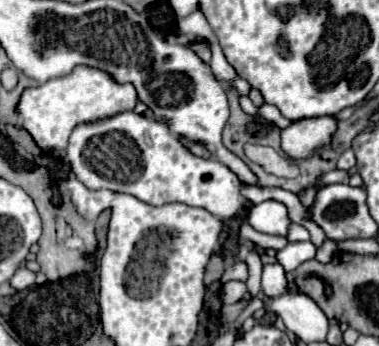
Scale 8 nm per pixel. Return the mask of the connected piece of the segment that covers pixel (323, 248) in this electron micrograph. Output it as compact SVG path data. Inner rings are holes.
M323 242L323 244L317 248L317 256L315 256L315 258L317 258L319 262L329 262L335 250L337 250L337 244L329 244L329 242Z

